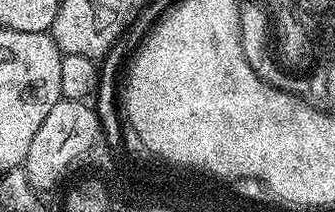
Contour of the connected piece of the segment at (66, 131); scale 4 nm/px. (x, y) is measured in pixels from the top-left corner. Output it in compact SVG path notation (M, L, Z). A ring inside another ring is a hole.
M59 100L45 122L41 122L37 134L33 134L33 142L29 145L29 154L25 161L25 171L29 182L40 193L46 194L50 188L58 186L66 177L68 160L75 156L76 152L82 152L91 143L95 136L95 129L99 127L99 113L90 103L81 100Z

